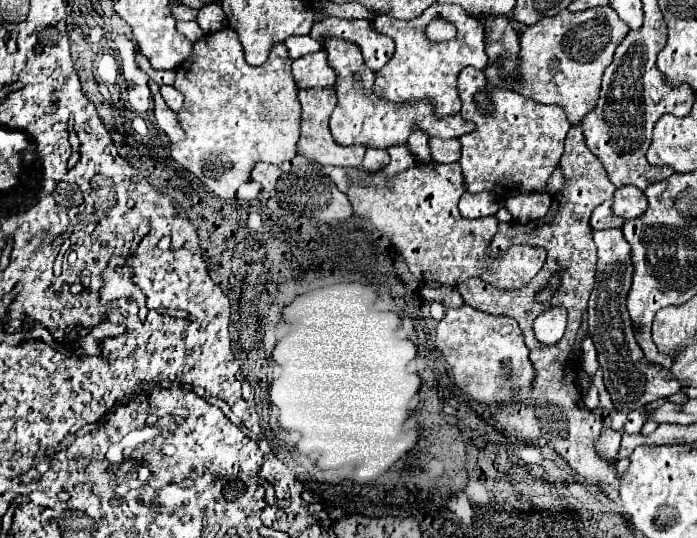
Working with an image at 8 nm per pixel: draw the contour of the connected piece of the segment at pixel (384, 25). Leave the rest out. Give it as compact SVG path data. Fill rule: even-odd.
M434 2L428 6L416 20L396 20L390 16L376 16L372 20L372 28L380 34L386 34L394 40L396 50L392 58L386 62L382 70L376 72L374 80L374 94L378 98L390 100L394 104L406 104L406 102L430 102L434 106L436 118L446 118L454 116L460 112L462 104L456 92L456 76L464 66L474 66L474 68L486 68L488 66L488 56L484 52L484 26L480 20L468 16L462 12L462 8L454 4L438 4ZM442 16L450 22L454 22L458 34L450 42L430 42L424 36L426 24Z

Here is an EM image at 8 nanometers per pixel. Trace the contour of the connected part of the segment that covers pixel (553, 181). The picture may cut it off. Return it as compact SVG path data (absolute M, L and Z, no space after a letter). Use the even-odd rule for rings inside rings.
M556 168L547 181L546 191L548 190L547 193L551 195L556 194L558 190L562 190L562 186L564 186L564 176L562 176L562 170Z

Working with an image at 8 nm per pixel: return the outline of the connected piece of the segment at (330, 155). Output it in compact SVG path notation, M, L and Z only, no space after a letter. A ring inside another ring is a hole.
M326 88L298 89L298 98L302 104L302 136L298 142L298 154L322 164L322 166L362 166L362 156L366 148L362 146L342 146L334 142L330 132L330 114L336 106L336 92Z

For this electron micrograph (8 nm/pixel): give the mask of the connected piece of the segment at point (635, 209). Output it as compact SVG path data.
M622 186L614 194L612 208L614 208L614 214L616 216L622 216L626 220L632 220L632 218L642 216L642 212L646 212L648 200L646 200L646 194L640 188Z

